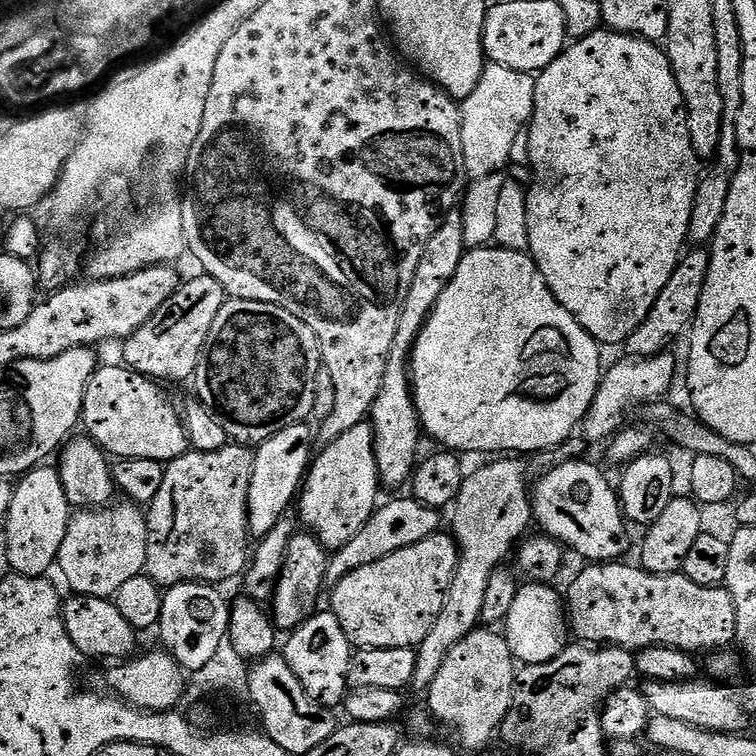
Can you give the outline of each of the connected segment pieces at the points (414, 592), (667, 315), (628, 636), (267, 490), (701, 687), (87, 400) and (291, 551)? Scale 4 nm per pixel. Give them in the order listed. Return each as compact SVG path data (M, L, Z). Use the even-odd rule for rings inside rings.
M438 531L422 542L414 542L414 546L394 550L390 558L378 558L378 562L370 562L370 566L358 566L358 570L346 574L346 578L342 578L331 589L330 611L338 618L353 649L417 649L422 638L430 634L430 626L434 626L434 618L442 614L442 602L446 602L452 575L455 574L459 561L460 549L457 548L455 539L447 531Z
M696 246L681 255L674 274L670 274L670 282L658 294L658 302L646 314L644 321L624 341L623 351L633 360L645 360L651 356L667 353L668 348L680 335L689 331L690 325L696 319L698 302L702 298L702 290L706 286L706 274L710 270L710 252L707 247Z
M592 562L577 574L572 580L572 585L566 592L566 611L567 623L570 625L570 632L577 641L583 642L588 646L611 646L613 648L627 648L629 650L639 650L642 648L653 648L655 644L658 646L670 646L677 648L683 652L693 654L701 654L700 652L708 652L707 654L716 654L721 650L727 649L729 646L736 644L736 607L734 606L734 598L728 592L727 587L721 586L698 586L698 582L690 582L690 578L684 576L683 571L678 572L647 572L635 563L624 564L625 562Z
M305 422L286 426L286 430L278 430L274 438L258 445L254 452L254 470L250 478L250 494L248 495L248 530L253 537L259 538L270 534L282 517L289 515L294 501L299 497L305 476L314 459L314 428Z
M703 678L675 680L674 682L644 680L642 691L655 715L690 722L690 726L698 726L702 730L710 730L711 732L747 733L749 731L748 711L750 708L745 697L741 693L739 696L734 689L727 688L724 685L727 683L708 680L703 680ZM711 682L716 684L711 684Z
M108 364L105 368L104 365L97 367L96 372L90 378L80 415L83 431L112 458L121 460L150 458L161 462L171 462L183 456L190 448L184 421L178 408L168 401L167 394L160 389L163 387L157 381L133 372L127 366L117 364Z
M300 530L290 538L282 562L282 570L276 580L276 588L272 592L270 601L272 622L281 633L291 634L295 628L306 623L317 611L316 603L320 600L320 591L326 588L329 559L328 549L322 546L322 542L318 542L314 533Z

